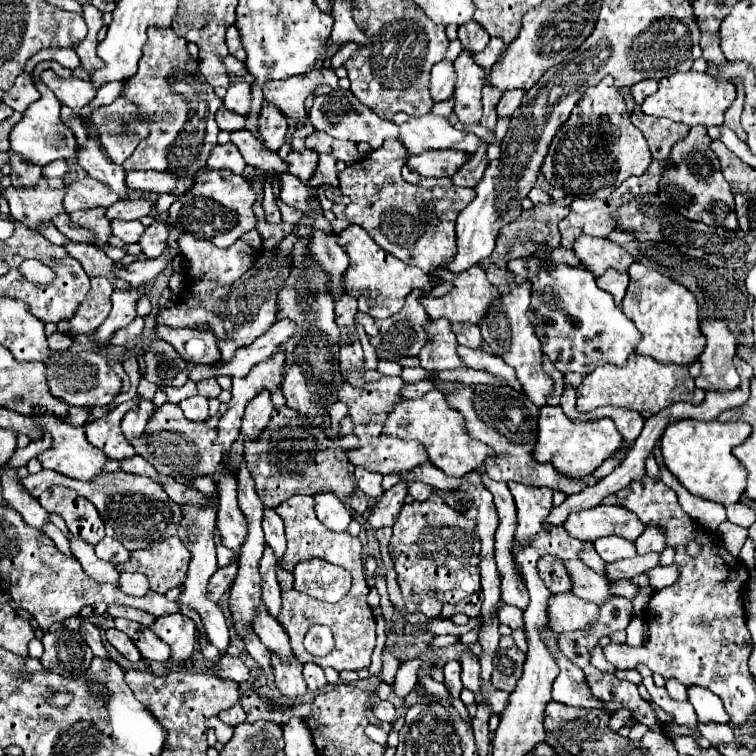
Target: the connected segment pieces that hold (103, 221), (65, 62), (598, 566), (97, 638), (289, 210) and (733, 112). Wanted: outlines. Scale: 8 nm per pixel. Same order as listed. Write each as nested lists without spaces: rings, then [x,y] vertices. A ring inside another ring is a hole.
[[[88,208],[88,210],[78,210],[70,214],[70,220],[78,226],[90,228],[98,234],[98,244],[106,244],[110,236],[110,220],[104,216],[106,208]]]
[[[50,48],[50,50],[38,52],[30,62],[26,63],[24,71],[32,73],[34,66],[36,66],[38,62],[42,62],[42,60],[56,60],[60,66],[64,66],[64,68],[68,68],[68,70],[76,70],[76,68],[80,66],[80,60],[78,60],[78,56],[76,56],[74,50],[62,50],[62,48],[52,50],[52,48]]]
[[[586,544],[586,548],[582,550],[582,554],[580,554],[580,560],[584,562],[584,564],[588,564],[594,572],[598,572],[600,576],[604,576],[610,584],[614,582],[614,580],[610,580],[608,576],[606,576],[606,564],[604,564],[604,560],[600,560],[598,558],[598,554],[594,552],[594,548],[592,548],[592,544]]]
[[[88,620],[82,622],[80,636],[82,636],[84,642],[92,648],[94,656],[98,656],[98,658],[108,658],[108,652],[106,652],[106,648],[104,648],[104,642],[102,642],[102,636],[100,636],[100,630],[98,630],[92,622],[88,622]]]
[[[278,200],[278,206],[280,206],[281,218],[284,222],[288,222],[290,224],[298,224],[298,222],[302,220],[302,216],[304,216],[304,214],[302,214],[302,212],[298,212],[296,208],[282,204],[280,200]]]
[[[736,78],[734,84],[736,84],[736,92],[738,92],[738,96],[736,96],[734,104],[726,110],[724,124],[726,124],[728,128],[732,128],[732,130],[738,134],[740,140],[744,140],[744,138],[746,138],[746,132],[744,132],[744,128],[740,126],[740,114],[742,114],[742,106],[744,106],[744,82],[742,82],[740,78]]]

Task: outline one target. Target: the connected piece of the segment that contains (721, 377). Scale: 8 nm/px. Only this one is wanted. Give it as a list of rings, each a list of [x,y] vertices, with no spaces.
[[[704,320],[702,322],[702,334],[706,336],[706,348],[700,356],[702,370],[700,370],[700,376],[696,378],[696,386],[704,388],[704,390],[714,390],[714,392],[736,390],[740,386],[740,376],[738,376],[734,362],[732,362],[734,352],[736,352],[736,340],[734,340],[730,328],[720,320]]]

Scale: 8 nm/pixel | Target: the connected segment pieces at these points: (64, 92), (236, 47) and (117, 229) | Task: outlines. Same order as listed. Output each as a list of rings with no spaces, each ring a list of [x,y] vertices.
[[[46,70],[40,80],[56,94],[60,104],[68,106],[76,116],[96,96],[96,86],[90,80],[82,80],[82,78],[64,80],[64,78],[58,78],[52,70]]]
[[[234,26],[228,28],[228,32],[226,32],[226,46],[228,46],[228,52],[230,52],[236,60],[240,60],[240,62],[246,60],[246,52],[244,52],[244,48],[242,48],[242,44],[240,44],[240,34],[236,32]]]
[[[112,220],[112,234],[118,236],[118,238],[122,238],[126,244],[138,242],[140,236],[144,234],[144,230],[146,230],[146,226],[144,226],[140,220],[136,220],[136,222]]]

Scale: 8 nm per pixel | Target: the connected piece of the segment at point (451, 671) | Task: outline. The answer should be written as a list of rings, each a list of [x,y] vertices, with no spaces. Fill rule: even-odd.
[[[452,660],[444,666],[444,686],[452,692],[452,696],[460,696],[460,690],[462,690],[462,682],[460,682],[460,662],[458,660]]]

